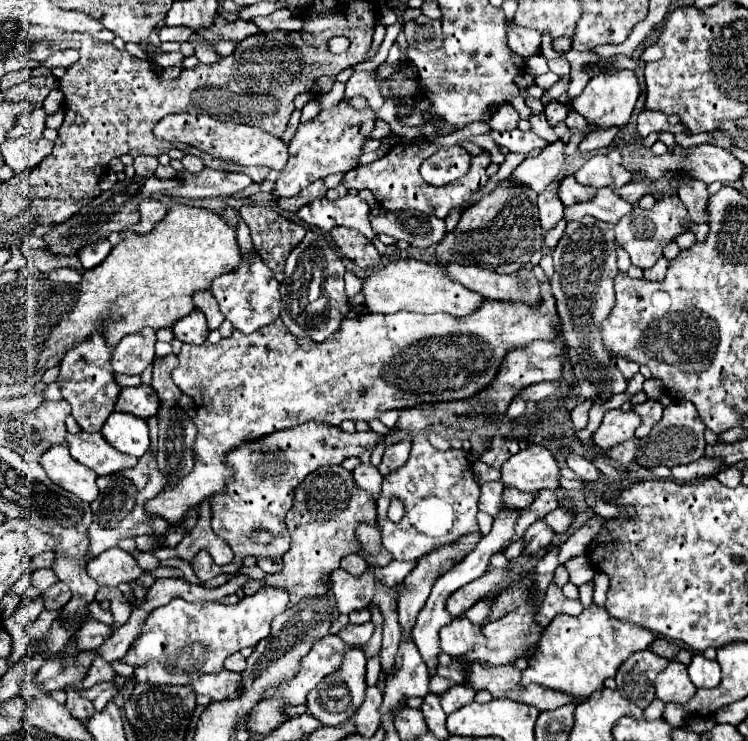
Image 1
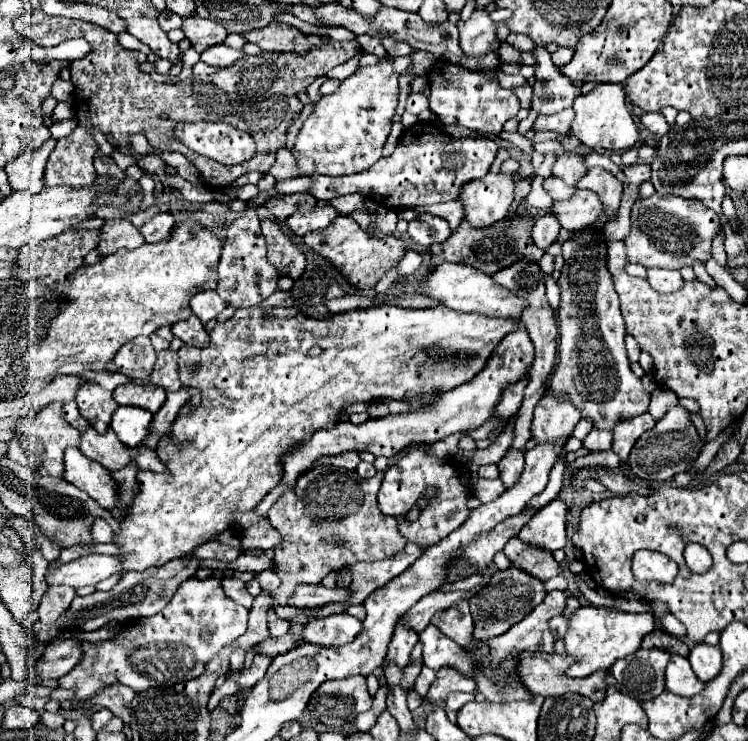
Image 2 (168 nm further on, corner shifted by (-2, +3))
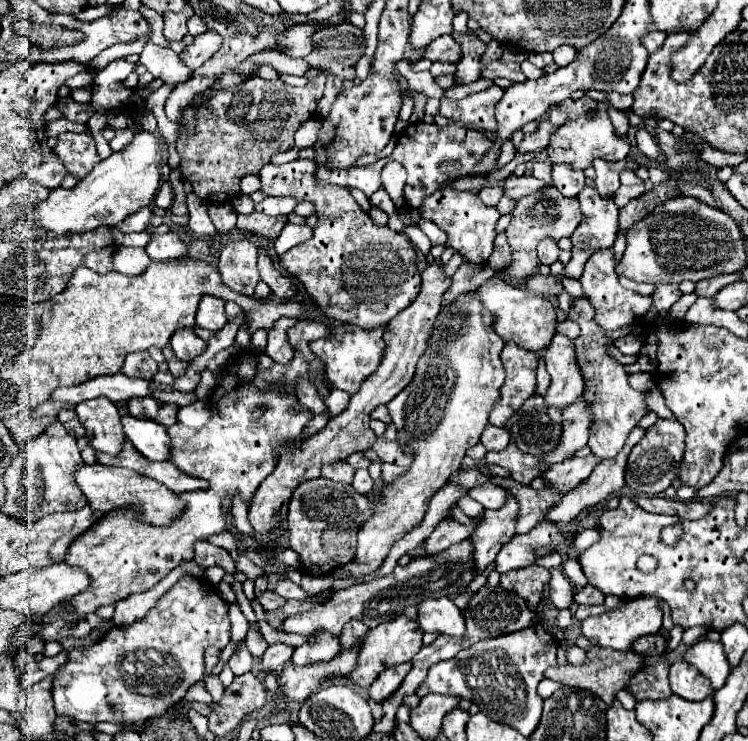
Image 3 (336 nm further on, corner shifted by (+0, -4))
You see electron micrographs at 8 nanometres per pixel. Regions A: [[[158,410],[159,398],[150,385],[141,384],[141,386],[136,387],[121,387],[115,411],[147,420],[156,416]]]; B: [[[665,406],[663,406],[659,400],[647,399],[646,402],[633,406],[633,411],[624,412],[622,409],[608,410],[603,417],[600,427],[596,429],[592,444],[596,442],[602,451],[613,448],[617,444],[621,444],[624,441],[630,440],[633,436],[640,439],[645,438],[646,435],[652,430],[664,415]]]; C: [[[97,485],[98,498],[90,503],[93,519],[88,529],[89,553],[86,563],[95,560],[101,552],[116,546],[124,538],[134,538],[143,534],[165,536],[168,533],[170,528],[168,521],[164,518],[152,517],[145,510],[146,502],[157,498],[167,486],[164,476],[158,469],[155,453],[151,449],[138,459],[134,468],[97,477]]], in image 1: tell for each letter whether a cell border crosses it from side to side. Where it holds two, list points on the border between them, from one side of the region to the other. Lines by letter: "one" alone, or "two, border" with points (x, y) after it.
A: one
B: two, border (633, 411), (640, 417), (640, 423), (634, 432), (635, 435)
C: one

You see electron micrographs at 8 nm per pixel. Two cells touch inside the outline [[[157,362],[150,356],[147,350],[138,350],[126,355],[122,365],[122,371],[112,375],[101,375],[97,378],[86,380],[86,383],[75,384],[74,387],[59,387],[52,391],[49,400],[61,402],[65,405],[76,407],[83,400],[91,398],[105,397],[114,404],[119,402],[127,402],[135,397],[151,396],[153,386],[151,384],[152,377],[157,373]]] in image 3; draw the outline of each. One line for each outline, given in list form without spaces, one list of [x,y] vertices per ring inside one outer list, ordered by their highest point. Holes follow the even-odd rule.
[[[138,350],[126,355],[121,373],[130,378],[151,381],[157,371],[157,362],[150,356],[150,353],[147,350]]]
[[[121,372],[112,375],[101,375],[86,380],[86,383],[74,387],[59,387],[52,391],[49,400],[76,407],[83,400],[105,397],[114,404],[127,402],[135,397],[151,396],[153,386],[150,381],[130,378]]]

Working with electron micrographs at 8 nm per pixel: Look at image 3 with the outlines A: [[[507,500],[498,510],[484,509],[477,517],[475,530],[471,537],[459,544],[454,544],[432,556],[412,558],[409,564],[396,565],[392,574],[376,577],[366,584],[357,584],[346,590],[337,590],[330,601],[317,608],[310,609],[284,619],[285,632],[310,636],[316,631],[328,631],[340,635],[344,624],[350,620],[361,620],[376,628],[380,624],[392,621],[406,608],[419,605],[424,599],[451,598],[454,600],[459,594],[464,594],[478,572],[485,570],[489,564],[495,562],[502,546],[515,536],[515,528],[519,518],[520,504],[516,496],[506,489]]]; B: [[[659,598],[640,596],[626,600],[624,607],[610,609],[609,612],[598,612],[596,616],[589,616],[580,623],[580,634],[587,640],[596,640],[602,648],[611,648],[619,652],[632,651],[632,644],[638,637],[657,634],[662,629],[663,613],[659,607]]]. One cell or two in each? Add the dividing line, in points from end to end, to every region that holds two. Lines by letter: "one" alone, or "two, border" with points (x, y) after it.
A: two, border (471, 536), (474, 564), (478, 571)
B: one

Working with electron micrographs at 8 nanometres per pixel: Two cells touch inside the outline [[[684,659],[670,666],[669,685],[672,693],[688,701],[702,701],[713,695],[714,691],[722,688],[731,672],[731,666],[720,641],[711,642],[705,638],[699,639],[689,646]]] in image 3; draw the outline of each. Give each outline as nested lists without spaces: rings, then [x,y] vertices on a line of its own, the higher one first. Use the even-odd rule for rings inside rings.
[[[705,638],[699,639],[689,646],[684,659],[710,681],[714,691],[722,688],[731,672],[731,666],[720,641],[711,642]]]
[[[685,660],[674,662],[670,666],[669,685],[672,693],[688,701],[702,701],[714,692],[710,681]]]

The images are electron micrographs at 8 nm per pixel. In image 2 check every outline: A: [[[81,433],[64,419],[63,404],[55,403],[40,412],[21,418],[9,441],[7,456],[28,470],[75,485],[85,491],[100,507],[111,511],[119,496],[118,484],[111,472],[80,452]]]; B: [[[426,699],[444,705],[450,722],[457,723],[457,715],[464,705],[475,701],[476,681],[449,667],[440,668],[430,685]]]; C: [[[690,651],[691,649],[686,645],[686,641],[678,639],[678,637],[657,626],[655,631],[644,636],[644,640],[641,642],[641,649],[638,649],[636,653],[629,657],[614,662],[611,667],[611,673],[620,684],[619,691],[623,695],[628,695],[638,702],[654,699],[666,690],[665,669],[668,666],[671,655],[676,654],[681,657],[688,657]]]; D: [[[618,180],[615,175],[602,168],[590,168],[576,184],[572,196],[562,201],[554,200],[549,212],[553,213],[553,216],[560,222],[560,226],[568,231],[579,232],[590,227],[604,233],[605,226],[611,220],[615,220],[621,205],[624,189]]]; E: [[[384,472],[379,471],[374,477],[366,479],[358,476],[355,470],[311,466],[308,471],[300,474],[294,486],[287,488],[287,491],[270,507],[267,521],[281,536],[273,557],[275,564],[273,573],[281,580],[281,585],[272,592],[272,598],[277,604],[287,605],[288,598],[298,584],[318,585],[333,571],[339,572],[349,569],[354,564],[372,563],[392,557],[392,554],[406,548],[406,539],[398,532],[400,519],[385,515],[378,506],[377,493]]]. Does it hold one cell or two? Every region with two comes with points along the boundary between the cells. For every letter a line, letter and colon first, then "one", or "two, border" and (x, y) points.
A: two, border (78, 447), (70, 446), (64, 452), (65, 479)
B: two, border (474, 693), (455, 690), (445, 698), (444, 704)
C: two, border (641, 648), (661, 648), (671, 654)
D: two, border (576, 188), (587, 188), (599, 198), (602, 216), (590, 227)
E: one

